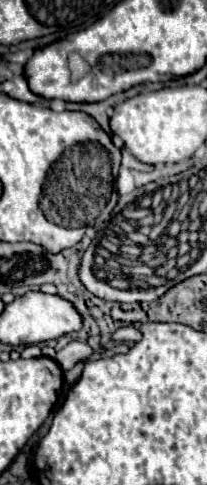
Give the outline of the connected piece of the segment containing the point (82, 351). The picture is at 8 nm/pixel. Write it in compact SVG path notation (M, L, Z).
M71 341L67 343L63 349L57 351L55 355L55 361L61 365L63 371L69 371L75 363L87 359L89 355L93 353L93 349L87 345L87 343L81 343L81 341Z

